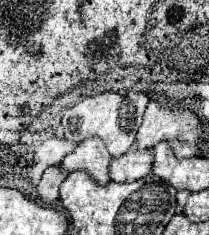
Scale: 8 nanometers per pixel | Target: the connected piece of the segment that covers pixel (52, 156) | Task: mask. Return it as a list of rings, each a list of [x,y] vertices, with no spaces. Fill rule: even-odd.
[[[57,134],[49,140],[45,140],[39,150],[35,152],[35,160],[33,160],[33,168],[29,170],[29,176],[33,180],[33,184],[39,182],[41,174],[49,168],[49,166],[55,166],[59,164],[65,154],[69,154],[73,148],[77,146],[77,142],[65,142],[65,136],[63,134]]]

